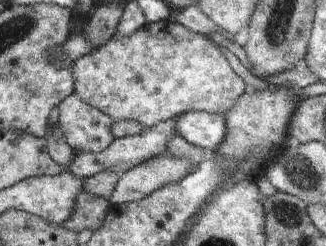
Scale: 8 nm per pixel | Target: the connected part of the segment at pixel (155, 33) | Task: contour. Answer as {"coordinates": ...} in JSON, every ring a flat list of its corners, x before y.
{"coordinates":[[166,17,150,19,150,22,146,22,142,28,139,28,130,36,114,33,113,37,110,38,106,44,98,47,96,51,90,52,90,54,75,60,71,72,73,74,74,93,76,93,83,101,86,101,91,107,97,108,104,114,111,116,114,122,134,121,148,129,188,111,206,111,207,113,224,115,227,110,230,110,234,101,246,90,247,87,246,83,242,81,242,78,231,67,229,60,221,53,221,50,214,44,214,42,210,42,205,35,192,32,178,23,173,23,172,21,167,20]]}

